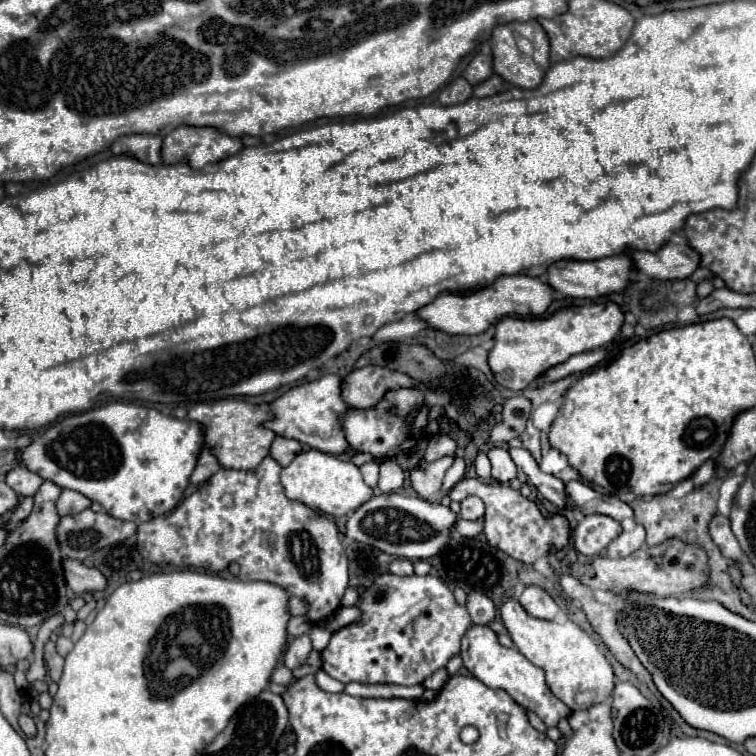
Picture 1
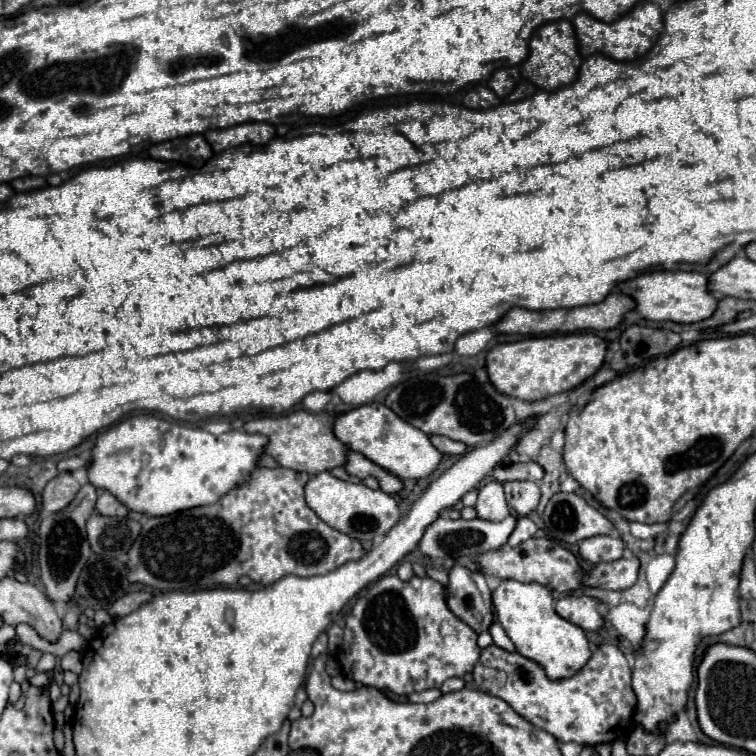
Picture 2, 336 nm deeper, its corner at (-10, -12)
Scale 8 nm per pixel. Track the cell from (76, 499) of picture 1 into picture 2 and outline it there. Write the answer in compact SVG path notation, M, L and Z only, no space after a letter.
M100 492L98 500L96 500L96 512L102 516L118 516L118 512L120 512L120 518L124 518L128 514L128 510L122 504L118 504L118 500L110 492Z

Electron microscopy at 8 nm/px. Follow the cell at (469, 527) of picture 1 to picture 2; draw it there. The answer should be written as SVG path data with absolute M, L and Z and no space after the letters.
M518 516L516 518L516 528L508 538L508 546L516 546L516 544L528 540L534 532L536 532L536 524L528 516Z

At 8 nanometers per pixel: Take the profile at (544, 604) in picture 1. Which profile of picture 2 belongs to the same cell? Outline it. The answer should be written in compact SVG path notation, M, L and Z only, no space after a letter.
M566 596L556 602L556 612L582 630L598 630L604 622L604 618L596 610L596 600L588 596Z

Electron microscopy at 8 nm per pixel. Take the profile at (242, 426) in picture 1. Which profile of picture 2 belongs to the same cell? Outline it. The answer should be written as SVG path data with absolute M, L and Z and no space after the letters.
M294 410L282 416L266 416L266 418L248 420L244 424L244 430L252 434L268 436L268 444L264 452L270 454L282 468L308 472L310 476L314 476L318 472L344 466L348 448L332 434L332 418L328 414L312 414L306 410Z

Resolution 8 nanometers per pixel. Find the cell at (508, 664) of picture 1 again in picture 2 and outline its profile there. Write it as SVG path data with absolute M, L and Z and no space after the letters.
M492 644L482 650L474 666L474 682L482 692L508 702L522 718L546 730L558 742L576 742L582 746L612 742L622 732L628 732L636 706L632 668L626 656L612 644L602 644L576 676L558 682L550 682L536 662Z

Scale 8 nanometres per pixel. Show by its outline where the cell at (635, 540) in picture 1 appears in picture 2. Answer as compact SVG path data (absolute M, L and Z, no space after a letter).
M636 556L620 558L614 562L600 562L586 574L584 584L606 590L624 590L636 584L638 568L640 568L640 560Z

